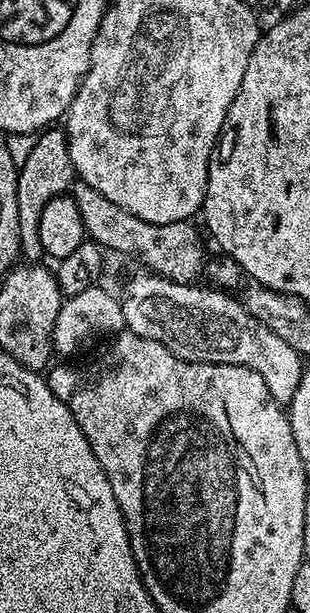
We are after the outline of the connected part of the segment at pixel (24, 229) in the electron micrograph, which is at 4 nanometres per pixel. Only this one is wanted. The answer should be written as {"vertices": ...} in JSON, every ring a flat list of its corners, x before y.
{"vertices":[[48,128,38,135,30,155,17,169,17,220,19,221,19,253,28,263,35,264,44,257,41,248,41,212,49,200,64,197,77,175,69,156,67,135,62,129]]}

